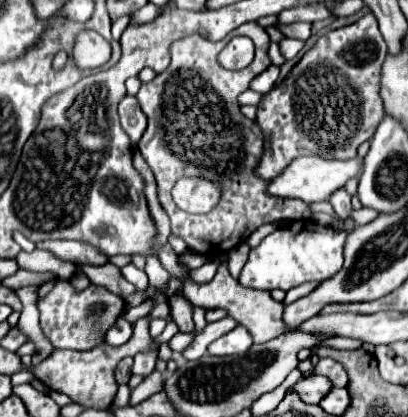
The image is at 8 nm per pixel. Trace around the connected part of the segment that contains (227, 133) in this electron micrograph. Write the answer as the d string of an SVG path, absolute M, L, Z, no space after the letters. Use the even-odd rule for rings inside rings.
M245 23L217 43L199 35L185 37L171 45L171 65L151 83L141 85L137 93L143 113L149 117L147 131L139 141L139 151L155 173L159 201L171 219L173 235L181 237L191 251L215 257L217 253L227 253L239 243L245 243L247 237L265 223L281 219L299 221L311 219L313 215L303 201L267 195L267 181L253 173L263 153L263 133L255 121L241 115L237 95L249 87L253 77L271 65L267 55L269 43L271 39L259 23ZM235 35L247 35L255 43L255 59L241 71L223 69L215 57ZM183 175L199 175L221 183L223 195L219 205L205 215L181 211L171 199L171 187Z

